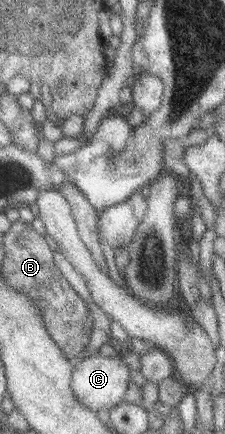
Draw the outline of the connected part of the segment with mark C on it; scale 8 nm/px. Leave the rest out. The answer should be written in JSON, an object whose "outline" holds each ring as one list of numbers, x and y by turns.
{"outline":[[98,353,87,356,87,358,73,363,70,379,71,392,77,398,77,402,81,402,81,405,91,412,109,410,123,400,130,370,117,356,113,358,100,357]]}

